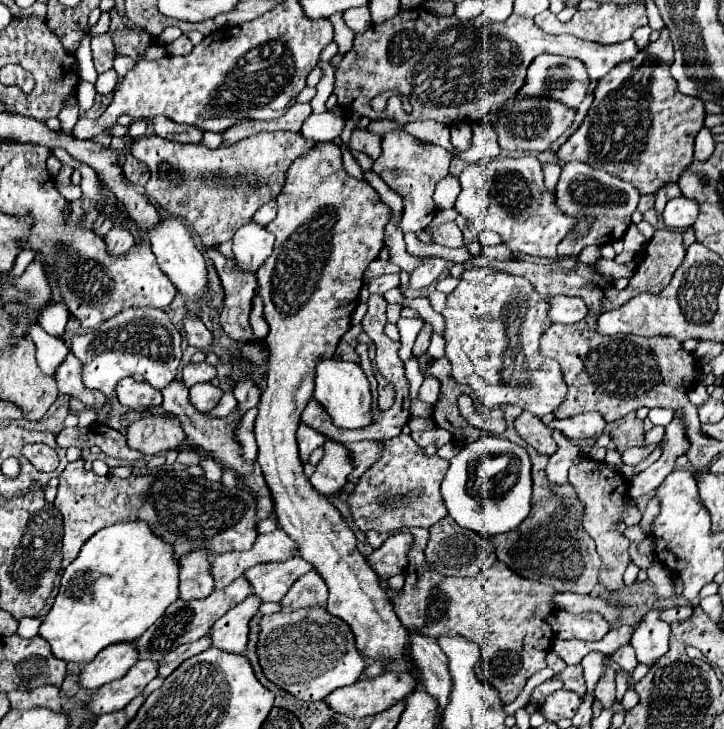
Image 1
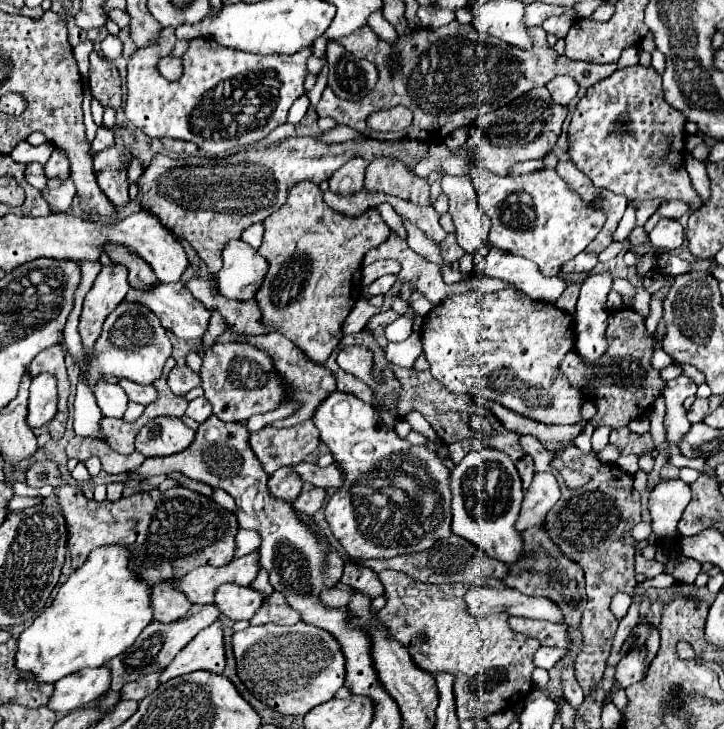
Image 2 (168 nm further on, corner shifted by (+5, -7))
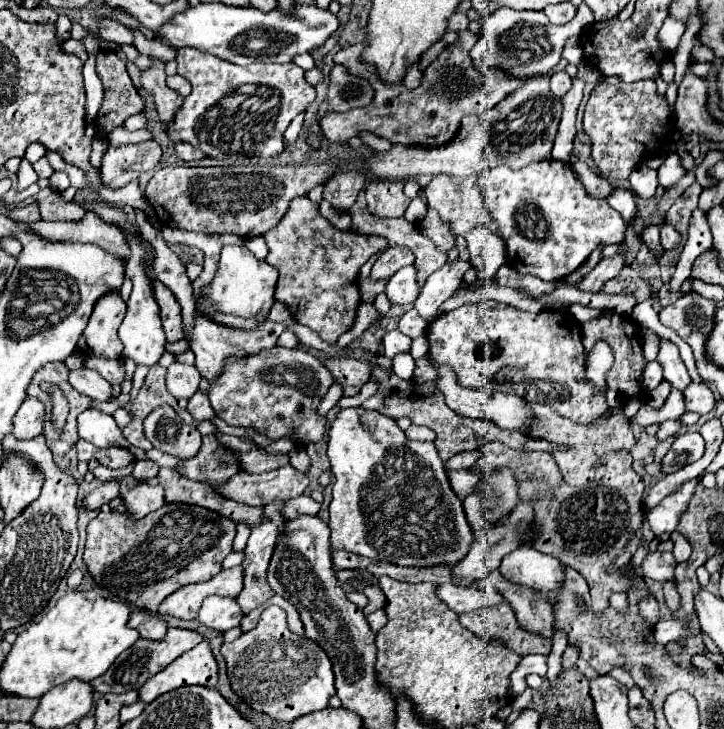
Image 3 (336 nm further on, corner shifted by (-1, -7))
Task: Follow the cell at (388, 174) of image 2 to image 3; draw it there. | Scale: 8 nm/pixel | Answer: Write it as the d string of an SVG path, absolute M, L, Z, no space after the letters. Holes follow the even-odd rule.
M372 180L366 186L368 210L376 216L384 218L400 218L404 216L410 198L404 194L406 180Z

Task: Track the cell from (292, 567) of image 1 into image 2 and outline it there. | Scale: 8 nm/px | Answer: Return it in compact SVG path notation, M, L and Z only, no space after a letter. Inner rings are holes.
M222 584L216 588L214 604L222 618L232 622L250 620L256 610L262 606L264 598L250 586L236 586L236 584Z

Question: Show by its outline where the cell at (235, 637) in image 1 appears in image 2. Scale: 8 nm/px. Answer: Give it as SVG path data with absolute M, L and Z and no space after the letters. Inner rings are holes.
M214 622L212 626L204 628L182 652L162 670L160 684L164 684L170 678L196 672L196 670L208 670L214 674L222 674L226 664L224 658L224 644L222 644L222 626L220 622Z

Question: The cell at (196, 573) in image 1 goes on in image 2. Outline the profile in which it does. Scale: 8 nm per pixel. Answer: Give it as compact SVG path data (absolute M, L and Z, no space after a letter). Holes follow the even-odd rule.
M160 582L152 588L152 608L154 608L154 618L162 624L174 622L178 618L182 618L192 606L186 600L186 596L182 592L178 592L172 582Z

